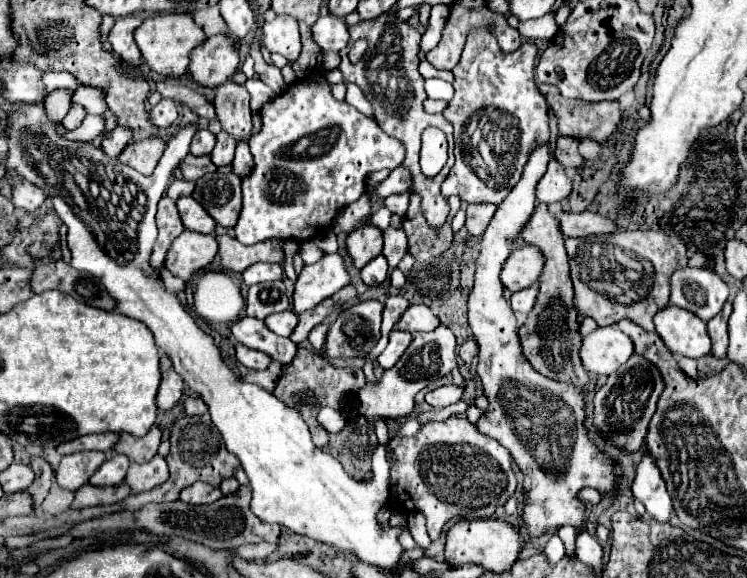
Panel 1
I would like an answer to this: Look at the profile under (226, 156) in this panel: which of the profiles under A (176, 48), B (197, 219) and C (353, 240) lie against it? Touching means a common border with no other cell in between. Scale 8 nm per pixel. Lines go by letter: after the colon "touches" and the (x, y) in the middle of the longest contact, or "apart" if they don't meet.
A: apart
B: apart
C: apart

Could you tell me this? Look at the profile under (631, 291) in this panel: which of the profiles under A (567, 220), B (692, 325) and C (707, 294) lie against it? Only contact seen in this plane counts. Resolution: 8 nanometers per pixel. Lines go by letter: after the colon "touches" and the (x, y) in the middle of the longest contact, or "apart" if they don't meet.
A: touches (592, 234)
B: touches (655, 314)
C: touches (670, 283)

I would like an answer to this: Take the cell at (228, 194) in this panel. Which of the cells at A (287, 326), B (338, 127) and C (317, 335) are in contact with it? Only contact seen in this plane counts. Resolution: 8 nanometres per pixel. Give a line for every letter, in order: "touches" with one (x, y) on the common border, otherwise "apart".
A: apart
B: touches (242, 203)
C: apart

